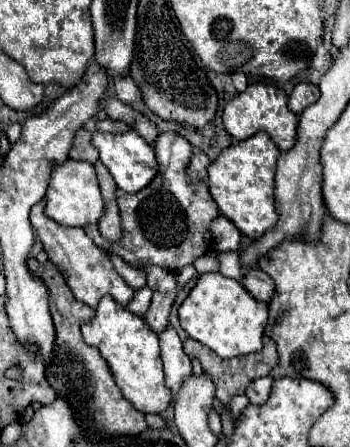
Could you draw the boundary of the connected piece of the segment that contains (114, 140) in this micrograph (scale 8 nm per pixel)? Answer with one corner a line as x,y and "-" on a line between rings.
94,132
92,134
92,146
100,152
100,162
110,170
116,186
124,192
138,192
156,176
158,162
154,156
154,148
136,132
124,132
124,134
110,134
110,132

